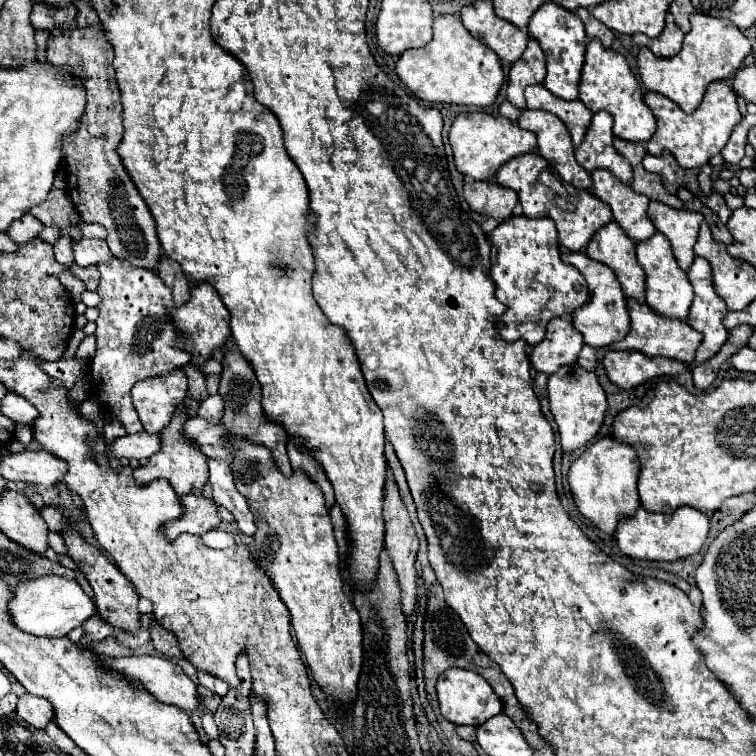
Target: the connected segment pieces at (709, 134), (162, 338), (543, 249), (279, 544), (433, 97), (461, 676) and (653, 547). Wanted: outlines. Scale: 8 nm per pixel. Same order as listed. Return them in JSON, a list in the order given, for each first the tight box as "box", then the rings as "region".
[{"box":[644,81,742,169],"region":[[[714,81],[708,85],[704,99],[694,113],[684,113],[674,101],[670,101],[666,95],[660,95],[660,93],[646,93],[644,103],[648,103],[648,107],[652,109],[656,121],[658,121],[656,133],[646,143],[648,153],[660,155],[664,149],[668,149],[676,157],[680,167],[684,167],[684,169],[702,167],[710,161],[710,157],[718,155],[724,149],[724,145],[728,143],[732,129],[742,119],[738,101],[736,101],[736,93],[724,81]]]},{"box":[90,257,190,433],"region":[[[112,257],[108,263],[100,263],[100,285],[96,293],[102,297],[98,309],[100,317],[96,319],[96,341],[98,349],[90,361],[90,383],[92,395],[104,403],[102,407],[114,413],[126,427],[128,433],[138,433],[142,423],[132,405],[130,389],[136,381],[152,375],[160,375],[190,363],[190,351],[176,347],[180,333],[168,315],[168,307],[172,305],[172,293],[168,285],[156,275],[156,271],[148,271],[144,267],[132,267],[126,259]]]},{"box":[490,217,588,345],"region":[[[510,217],[490,233],[490,239],[496,247],[496,263],[492,263],[490,275],[496,283],[496,299],[506,305],[506,313],[496,323],[504,341],[524,339],[536,345],[546,337],[550,319],[570,317],[574,309],[588,301],[588,283],[584,283],[584,277],[576,267],[560,259],[558,231],[552,219]]]},{"box":[184,417,363,701],"region":[[[192,417],[184,425],[184,433],[194,439],[210,459],[226,461],[232,469],[236,489],[246,497],[258,523],[252,553],[274,581],[290,611],[290,625],[306,655],[314,681],[328,691],[328,695],[352,701],[356,697],[363,661],[362,625],[356,607],[344,591],[338,545],[322,491],[308,475],[300,475],[300,471],[284,475],[276,467],[272,451],[224,431],[222,423],[208,423],[208,419]]]},{"box":[396,15,504,107],"region":[[[458,15],[436,17],[432,41],[422,49],[404,51],[396,63],[396,73],[412,95],[422,101],[442,101],[468,107],[492,105],[504,81],[504,71],[496,53],[470,35]]]},{"box":[436,669,502,727],"region":[[[466,669],[444,671],[444,675],[440,675],[436,683],[436,693],[438,693],[442,717],[454,725],[476,725],[478,727],[480,723],[486,723],[490,717],[502,713],[502,703],[498,695],[492,691],[488,681],[474,671],[466,671]]]},{"box":[616,505,708,561],"region":[[[642,505],[632,517],[622,517],[616,529],[616,541],[624,555],[650,561],[674,561],[694,555],[702,549],[708,537],[708,517],[694,507],[680,507],[672,515],[650,513]]]}]

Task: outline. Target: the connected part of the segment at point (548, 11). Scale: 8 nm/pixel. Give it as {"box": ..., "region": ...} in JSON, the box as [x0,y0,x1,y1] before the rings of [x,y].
{"box":[528,1,588,99],"region":[[[548,1],[532,15],[528,33],[540,43],[540,47],[546,53],[546,67],[548,67],[548,75],[544,79],[546,89],[558,95],[560,99],[578,99],[578,81],[580,81],[580,71],[582,71],[584,51],[588,41],[582,19],[578,19],[576,13],[572,11],[568,13],[564,7]]]}

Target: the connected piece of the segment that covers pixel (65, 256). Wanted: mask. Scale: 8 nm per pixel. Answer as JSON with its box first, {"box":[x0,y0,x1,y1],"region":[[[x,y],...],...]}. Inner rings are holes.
{"box":[54,235,74,265],"region":[[[60,235],[60,239],[54,243],[54,255],[58,263],[64,265],[72,265],[74,263],[74,255],[72,255],[72,247],[70,247],[70,239]]]}

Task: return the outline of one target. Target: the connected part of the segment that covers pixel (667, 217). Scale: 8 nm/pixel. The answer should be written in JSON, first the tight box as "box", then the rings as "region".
{"box":[648,201,702,271],"region":[[[650,201],[648,215],[656,229],[668,237],[674,249],[674,257],[680,269],[688,271],[694,261],[694,243],[698,239],[698,227],[702,223],[702,215],[686,209],[670,209],[660,201]]]}

